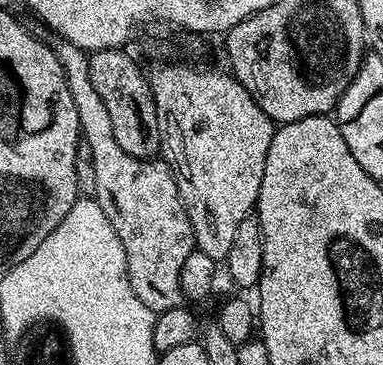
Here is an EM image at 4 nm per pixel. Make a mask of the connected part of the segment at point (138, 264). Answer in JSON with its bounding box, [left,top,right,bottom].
[53,40,197,314]

